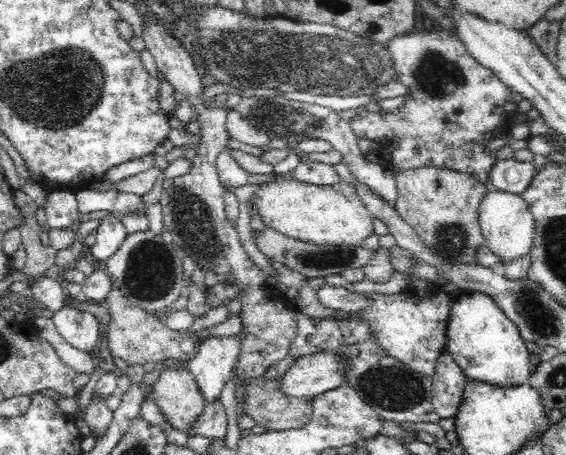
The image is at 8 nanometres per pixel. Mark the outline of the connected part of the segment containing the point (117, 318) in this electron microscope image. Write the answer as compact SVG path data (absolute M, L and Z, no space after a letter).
M114 289L108 294L104 305L109 310L108 322L108 348L115 358L123 360L127 366L134 364L154 364L166 358L180 358L192 360L196 348L203 340L196 332L175 331L166 325L160 318L146 312L143 308L128 301L119 289Z

